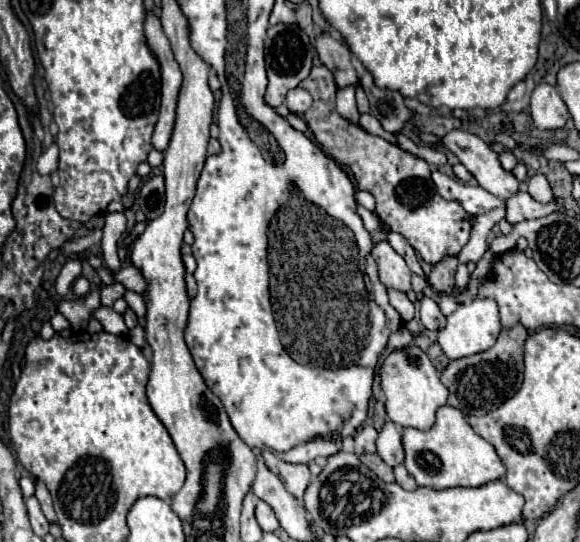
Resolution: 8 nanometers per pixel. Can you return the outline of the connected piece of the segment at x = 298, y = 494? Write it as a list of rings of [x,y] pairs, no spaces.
[[[263,450],[263,458],[265,464],[271,472],[279,470],[279,478],[283,480],[285,488],[293,494],[293,498],[297,502],[303,502],[303,494],[311,482],[311,474],[309,474],[309,466],[307,464],[289,464],[285,460],[279,460],[273,450]]]

